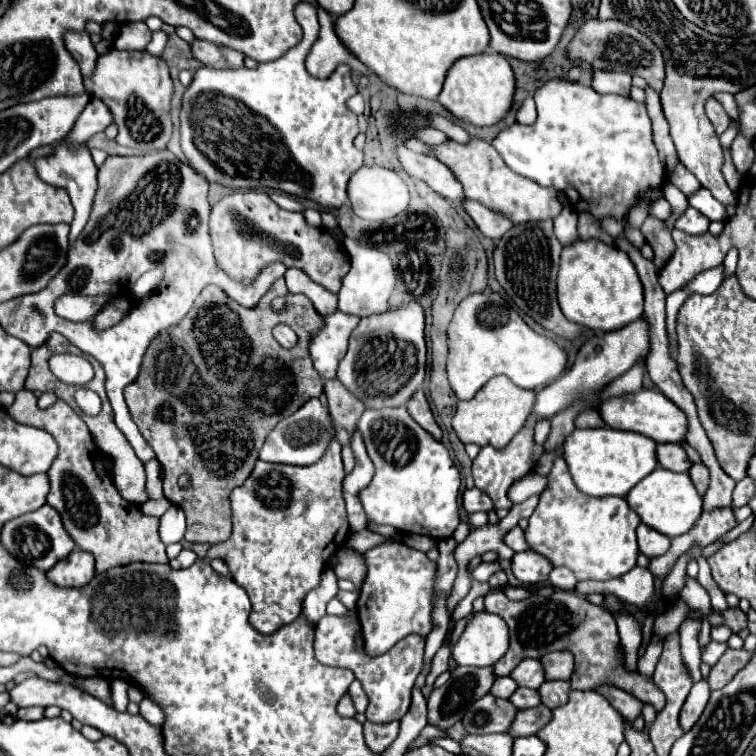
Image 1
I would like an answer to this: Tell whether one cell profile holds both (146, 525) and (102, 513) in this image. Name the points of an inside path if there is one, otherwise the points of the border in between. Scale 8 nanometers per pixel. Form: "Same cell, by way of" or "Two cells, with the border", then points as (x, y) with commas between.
Same cell, by way of (128, 530)

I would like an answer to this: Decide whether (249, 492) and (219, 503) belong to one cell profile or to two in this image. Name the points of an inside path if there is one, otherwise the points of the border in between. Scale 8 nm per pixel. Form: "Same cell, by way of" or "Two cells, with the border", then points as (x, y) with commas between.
Two cells, with the border (211, 545), (226, 542), (231, 537), (231, 492), (244, 484), (244, 481), (249, 478), (251, 472), (255, 469), (258, 460)

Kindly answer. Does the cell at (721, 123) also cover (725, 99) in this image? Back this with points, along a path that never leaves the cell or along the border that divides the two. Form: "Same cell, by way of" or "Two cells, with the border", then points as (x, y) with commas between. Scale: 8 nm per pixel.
Two cells, with the border (714, 97), (719, 102), (721, 102), (723, 108), (727, 111), (727, 114), (735, 122)

